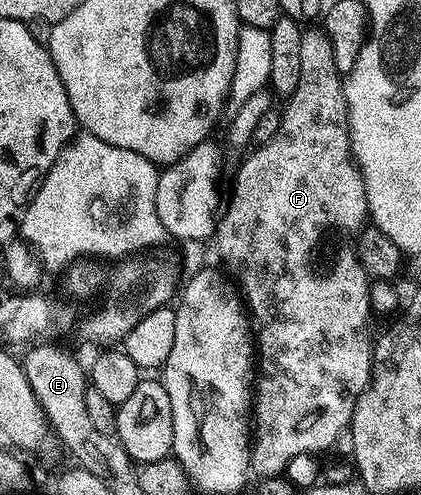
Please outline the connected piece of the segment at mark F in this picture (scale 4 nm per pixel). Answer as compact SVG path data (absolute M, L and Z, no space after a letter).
M303 30L302 36L300 37L300 82L296 84L296 93L292 93L288 96L285 103L286 108L281 108L280 111L282 116L282 128L278 130L276 137L272 137L267 143L257 144L257 146L253 148L255 151L239 165L238 184L235 185L234 192L230 195L230 204L228 204L228 202L225 204L224 210L221 212L220 218L217 220L216 230L216 240L218 239L218 255L224 262L226 262L227 268L225 267L225 270L236 280L237 286L240 288L241 294L244 296L245 302L248 304L249 314L252 316L253 322L256 324L256 367L260 374L256 379L256 398L252 403L252 446L250 448L250 469L255 476L258 474L258 477L261 477L262 479L272 479L281 476L283 472L285 472L288 461L292 461L292 457L314 455L315 453L319 453L318 451L330 451L331 448L333 448L335 441L340 439L340 431L350 425L350 418L352 417L354 406L360 397L360 393L370 383L370 364L372 362L372 339L369 339L369 337L366 336L366 322L369 321L370 315L372 316L372 304L370 301L372 287L368 282L366 270L364 270L364 268L358 263L358 253L356 250L356 233L361 231L368 223L366 186L362 180L362 175L358 172L358 164L354 162L350 154L350 122L348 121L348 105L346 104L344 75L343 72L336 69L336 61L332 57L332 41L328 41L325 30Z

